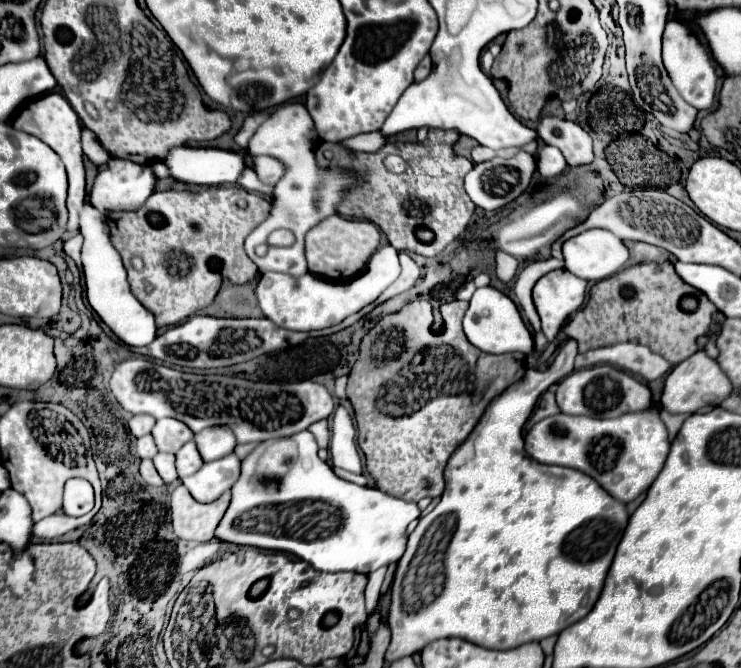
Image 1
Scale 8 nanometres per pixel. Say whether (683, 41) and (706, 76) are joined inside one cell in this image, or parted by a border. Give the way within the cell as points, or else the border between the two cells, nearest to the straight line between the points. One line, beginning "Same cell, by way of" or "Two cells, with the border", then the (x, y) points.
Same cell, by way of (707, 75)

